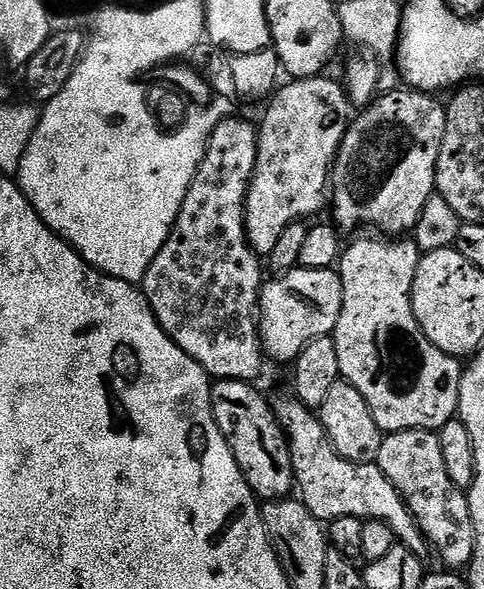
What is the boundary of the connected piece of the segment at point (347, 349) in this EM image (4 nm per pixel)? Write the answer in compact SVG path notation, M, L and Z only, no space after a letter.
M375 237L379 239L359 239L346 244L340 254L337 270L343 286L341 317L333 338L337 345L339 374L351 383L365 397L384 433L396 431L433 431L438 433L450 419L456 418L459 409L459 386L463 380L464 364L456 356L441 353L419 330L413 305L411 290L413 277L421 258L418 245L407 237Z

